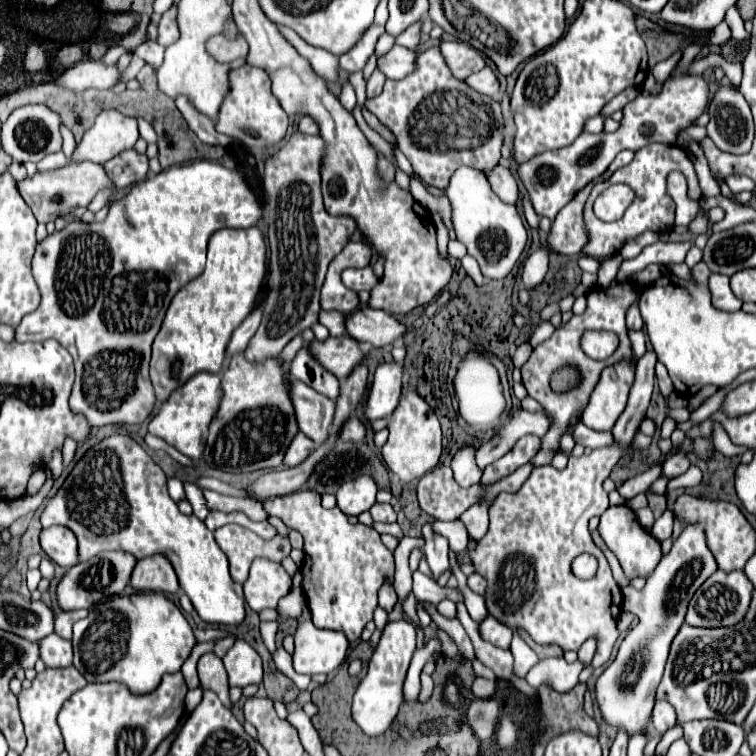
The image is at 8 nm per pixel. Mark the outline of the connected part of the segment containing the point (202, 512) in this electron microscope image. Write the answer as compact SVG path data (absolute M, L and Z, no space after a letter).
M184 483L184 489L186 489L186 497L188 497L188 501L190 501L192 509L194 509L194 515L200 521L204 521L206 515L208 515L208 507L206 507L206 499L202 495L202 489L192 485L192 483Z

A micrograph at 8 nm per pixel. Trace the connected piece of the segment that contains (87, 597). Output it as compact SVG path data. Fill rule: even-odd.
M108 551L108 553L98 553L92 557L92 561L78 563L72 569L68 569L62 577L62 581L56 587L56 599L58 607L62 611L72 611L72 609L90 609L98 601L104 601L112 595L118 595L124 591L124 587L130 583L132 569L136 565L136 559L130 553L124 551Z

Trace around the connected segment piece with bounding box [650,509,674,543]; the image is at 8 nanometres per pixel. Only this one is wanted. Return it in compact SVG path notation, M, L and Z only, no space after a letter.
M664 511L664 515L660 519L656 519L654 527L652 527L652 537L658 537L658 541L666 541L670 535L672 535L672 525L674 525L674 519L672 519L672 511Z

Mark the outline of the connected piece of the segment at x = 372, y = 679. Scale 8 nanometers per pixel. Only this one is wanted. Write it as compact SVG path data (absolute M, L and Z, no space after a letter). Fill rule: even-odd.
M404 619L392 621L384 627L382 639L368 663L368 671L362 677L352 703L352 717L366 735L382 735L394 721L400 701L402 701L402 683L410 665L410 659L416 649L416 631Z

